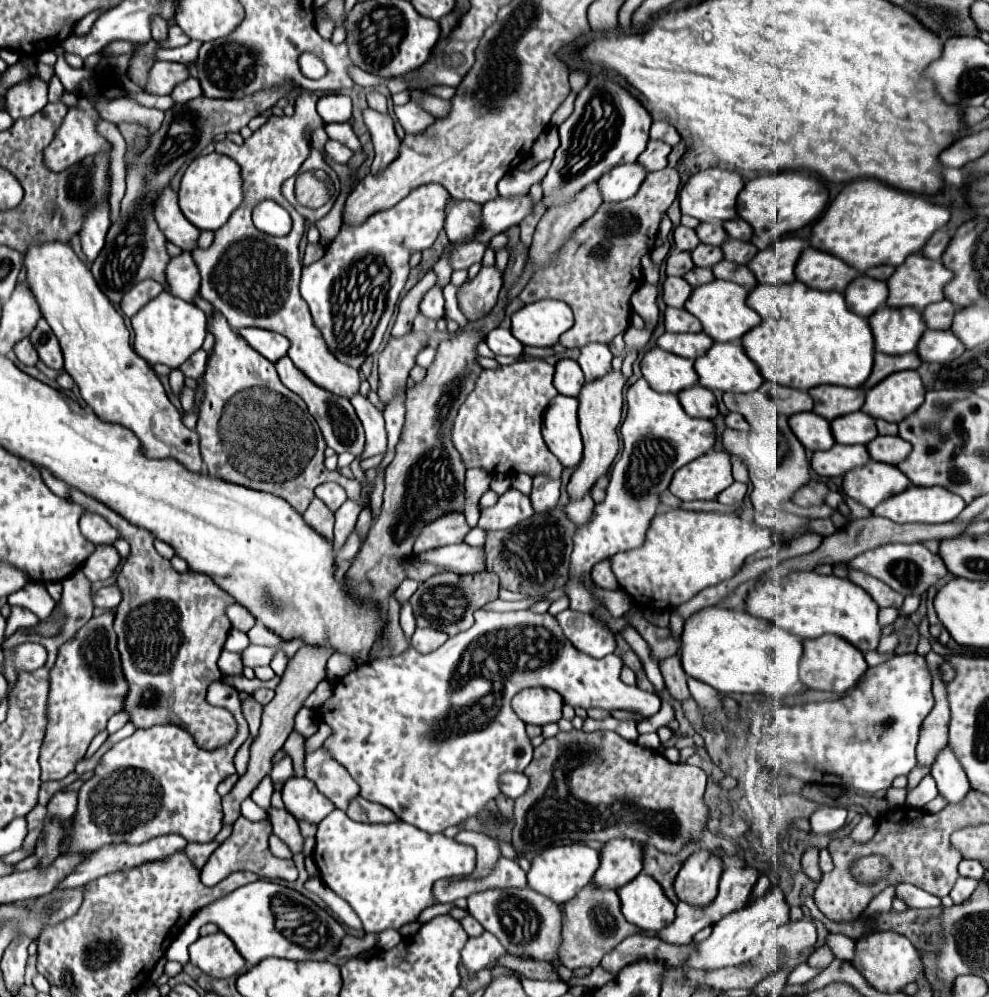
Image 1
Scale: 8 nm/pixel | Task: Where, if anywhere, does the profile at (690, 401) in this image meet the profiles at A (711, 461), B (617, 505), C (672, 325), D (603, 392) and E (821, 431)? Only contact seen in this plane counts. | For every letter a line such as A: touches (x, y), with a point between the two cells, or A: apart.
A: apart
B: touches (687, 413)
C: apart
D: apart
E: apart

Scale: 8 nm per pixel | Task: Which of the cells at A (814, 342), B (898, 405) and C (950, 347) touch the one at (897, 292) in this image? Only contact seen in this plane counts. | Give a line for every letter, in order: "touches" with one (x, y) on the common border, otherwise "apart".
A: apart
B: apart
C: apart

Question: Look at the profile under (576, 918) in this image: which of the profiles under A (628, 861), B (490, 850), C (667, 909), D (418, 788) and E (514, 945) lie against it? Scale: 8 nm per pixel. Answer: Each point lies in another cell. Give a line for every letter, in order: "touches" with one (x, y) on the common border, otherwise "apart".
A: touches (601, 889)
B: apart
C: touches (624, 914)
D: apart
E: touches (561, 941)

